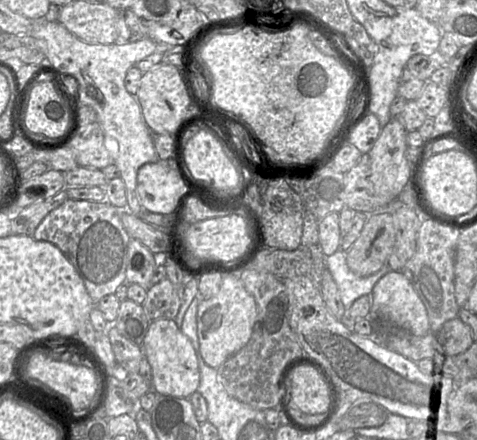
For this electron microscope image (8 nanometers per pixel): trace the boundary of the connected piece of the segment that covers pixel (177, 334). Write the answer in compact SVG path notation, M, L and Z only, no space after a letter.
M159 319L150 323L142 342L144 356L152 369L152 389L162 396L189 398L198 392L200 370L198 357L190 339L174 319Z

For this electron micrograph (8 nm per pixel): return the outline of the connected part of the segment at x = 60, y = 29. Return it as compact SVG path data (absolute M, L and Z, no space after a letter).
M33 20L29 35L47 44L47 62L61 71L72 74L79 85L79 102L91 106L97 113L98 124L104 133L105 147L118 167L125 183L126 209L140 215L143 207L137 198L138 170L146 163L158 162L153 133L146 125L141 106L125 86L128 70L138 62L162 50L155 41L145 38L131 43L92 44L71 33L59 21Z

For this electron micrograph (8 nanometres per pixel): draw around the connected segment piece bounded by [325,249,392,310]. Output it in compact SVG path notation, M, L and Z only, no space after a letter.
M339 249L325 256L325 268L335 281L345 309L349 310L352 303L363 295L370 295L375 284L387 272L392 271L386 264L375 274L359 276L347 265L345 251Z

